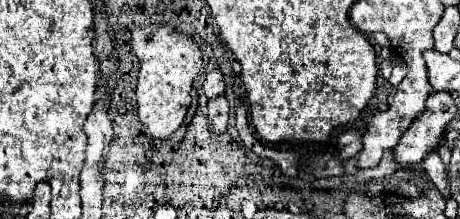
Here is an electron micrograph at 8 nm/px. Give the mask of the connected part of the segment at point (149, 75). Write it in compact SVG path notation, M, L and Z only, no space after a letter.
M147 26L133 30L131 50L141 64L135 90L139 120L153 138L165 140L181 126L187 114L193 78L202 70L202 53L191 38L175 32L171 26Z

